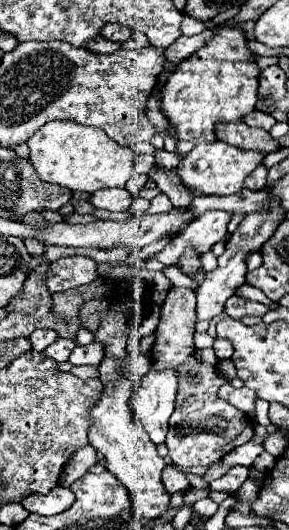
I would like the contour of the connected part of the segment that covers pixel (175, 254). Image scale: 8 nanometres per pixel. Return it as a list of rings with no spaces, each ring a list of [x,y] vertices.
[[[224,211],[204,213],[204,217],[198,217],[196,221],[192,221],[192,225],[184,229],[184,233],[168,241],[164,251],[156,253],[154,257],[164,265],[176,265],[186,249],[192,249],[196,253],[206,253],[226,237],[228,221],[230,221],[230,213],[224,213]]]

